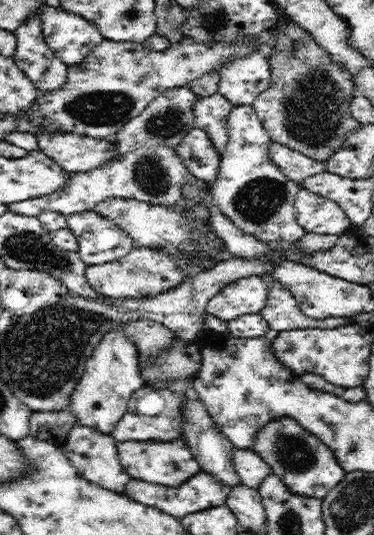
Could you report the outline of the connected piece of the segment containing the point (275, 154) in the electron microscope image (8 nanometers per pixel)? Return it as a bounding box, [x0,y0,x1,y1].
[267,142,327,184]

